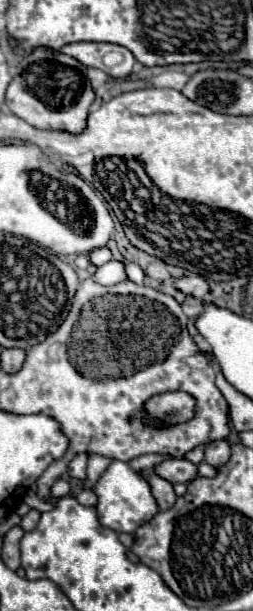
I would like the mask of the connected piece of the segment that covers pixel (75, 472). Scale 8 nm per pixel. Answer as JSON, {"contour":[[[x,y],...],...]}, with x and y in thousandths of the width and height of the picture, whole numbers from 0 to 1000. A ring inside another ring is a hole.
{"contour":[[[320,741],[320,745],[304,745],[281,758],[273,758],[273,777],[281,781],[296,781],[296,784],[336,784],[344,781],[344,774],[336,774],[336,768],[344,768],[344,741]]]}

